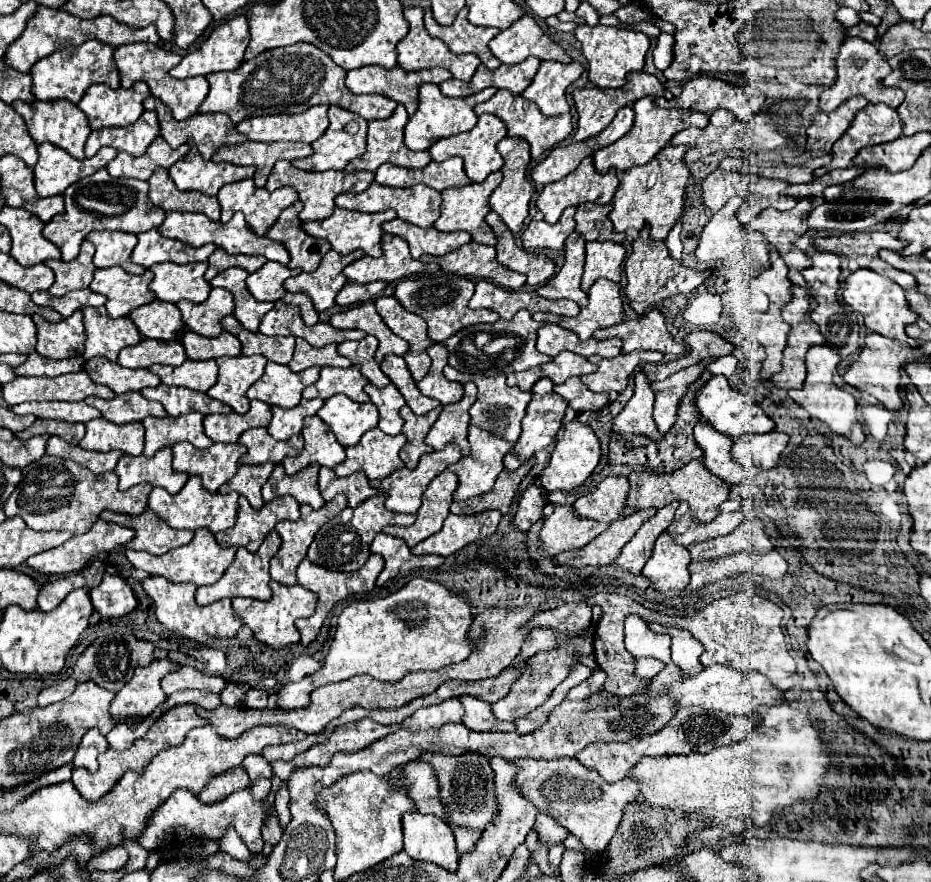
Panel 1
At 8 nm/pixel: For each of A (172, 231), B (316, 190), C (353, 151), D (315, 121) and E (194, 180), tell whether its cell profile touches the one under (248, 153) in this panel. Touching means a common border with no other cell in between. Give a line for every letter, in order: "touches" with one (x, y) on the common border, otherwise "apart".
A: apart
B: touches (272, 168)
C: touches (304, 157)
D: touches (279, 141)
E: touches (236, 164)

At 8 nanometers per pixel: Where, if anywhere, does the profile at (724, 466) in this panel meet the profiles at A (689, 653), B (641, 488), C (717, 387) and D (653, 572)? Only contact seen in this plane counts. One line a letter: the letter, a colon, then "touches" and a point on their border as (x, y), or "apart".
A: apart
B: touches (713, 473)
C: touches (716, 430)
D: apart

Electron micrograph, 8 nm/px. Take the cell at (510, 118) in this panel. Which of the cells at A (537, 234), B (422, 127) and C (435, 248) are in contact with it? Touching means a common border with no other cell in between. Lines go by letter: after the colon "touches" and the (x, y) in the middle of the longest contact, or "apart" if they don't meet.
A: apart
B: touches (482, 102)
C: apart

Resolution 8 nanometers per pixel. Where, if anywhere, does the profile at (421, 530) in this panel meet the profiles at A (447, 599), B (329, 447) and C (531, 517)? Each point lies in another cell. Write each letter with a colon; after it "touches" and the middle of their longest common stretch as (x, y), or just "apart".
A: apart
B: apart
C: apart

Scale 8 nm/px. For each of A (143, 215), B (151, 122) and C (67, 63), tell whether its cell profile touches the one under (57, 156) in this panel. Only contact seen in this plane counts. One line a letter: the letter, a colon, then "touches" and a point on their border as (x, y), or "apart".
A: touches (81, 179)
B: touches (102, 147)
C: apart

